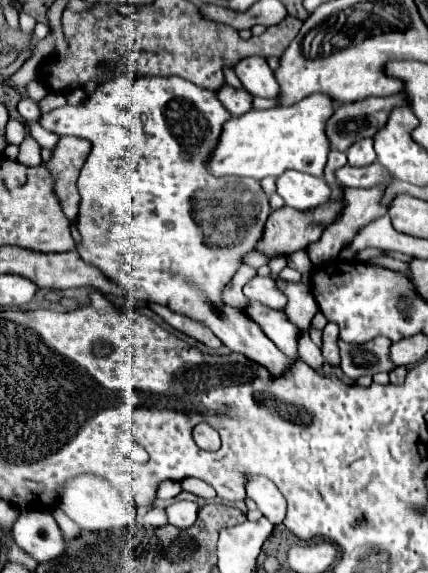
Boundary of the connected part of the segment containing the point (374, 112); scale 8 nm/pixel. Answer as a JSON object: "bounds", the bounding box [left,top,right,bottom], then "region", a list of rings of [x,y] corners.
{"bounds":[327,92,409,150],"region":[[[399,92],[387,98],[365,98],[361,102],[341,104],[327,122],[331,148],[347,150],[361,138],[371,138],[385,126],[389,112],[397,106],[409,106],[407,94]]]}

